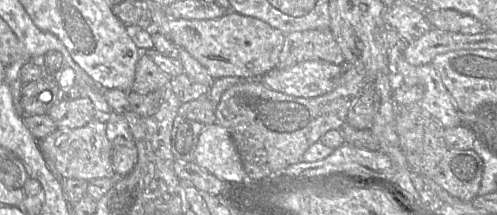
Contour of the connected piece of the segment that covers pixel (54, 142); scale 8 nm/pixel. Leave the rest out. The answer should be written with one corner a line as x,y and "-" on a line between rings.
97,117
79,128
58,128
39,140
39,147
45,160
51,160
59,177
76,178
91,181
97,178
112,177
113,146
107,138
106,123

